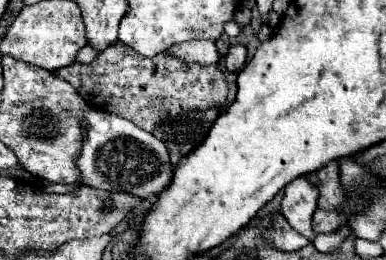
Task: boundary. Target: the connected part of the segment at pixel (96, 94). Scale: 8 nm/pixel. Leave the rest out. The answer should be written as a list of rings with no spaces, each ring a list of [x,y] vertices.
[[[120,40],[110,44],[92,64],[70,64],[56,74],[70,82],[86,104],[128,118],[148,132],[164,118],[176,118],[188,110],[206,110],[214,104],[224,106],[228,94],[224,72],[216,64],[188,64],[166,54],[144,58]]]

